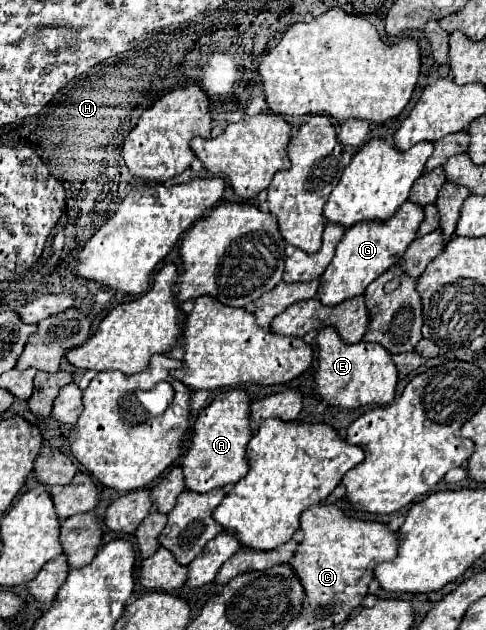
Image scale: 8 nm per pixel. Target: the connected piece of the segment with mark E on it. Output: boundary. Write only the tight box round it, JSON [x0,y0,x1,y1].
[315,326,397,408]

